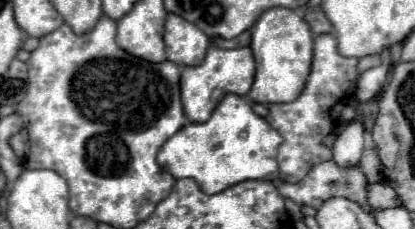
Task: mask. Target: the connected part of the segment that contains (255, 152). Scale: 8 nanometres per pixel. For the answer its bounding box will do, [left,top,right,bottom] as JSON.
[158,93,282,195]

